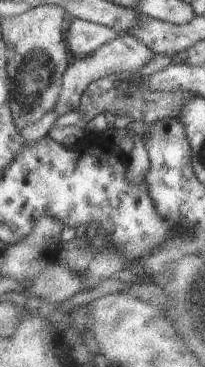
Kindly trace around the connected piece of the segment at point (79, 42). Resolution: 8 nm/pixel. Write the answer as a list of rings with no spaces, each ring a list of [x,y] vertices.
[[[74,19],[64,39],[68,53],[79,58],[92,54],[98,47],[102,47],[104,43],[117,37],[116,31],[110,27],[87,20]]]

